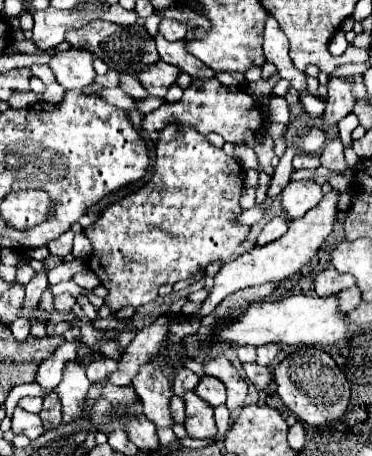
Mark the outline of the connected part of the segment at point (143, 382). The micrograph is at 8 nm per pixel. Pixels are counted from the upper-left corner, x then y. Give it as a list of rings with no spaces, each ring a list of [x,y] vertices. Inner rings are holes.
[[[150,361],[142,365],[132,385],[144,405],[144,415],[148,417],[148,421],[152,421],[158,429],[170,429],[174,425],[170,413],[172,389],[158,361]]]

